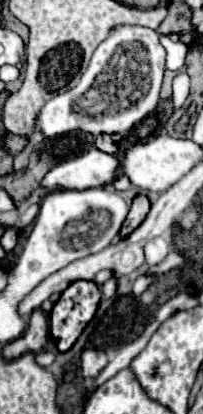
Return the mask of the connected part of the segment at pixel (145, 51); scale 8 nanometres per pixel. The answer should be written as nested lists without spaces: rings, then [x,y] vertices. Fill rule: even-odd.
[[[117,27],[93,53],[87,71],[83,73],[81,81],[67,93],[61,93],[47,101],[43,111],[37,117],[35,129],[39,129],[45,137],[57,137],[69,131],[85,131],[93,135],[101,133],[119,133],[127,135],[129,129],[151,115],[159,103],[159,91],[165,71],[165,49],[159,43],[159,35],[155,29],[149,27]]]

